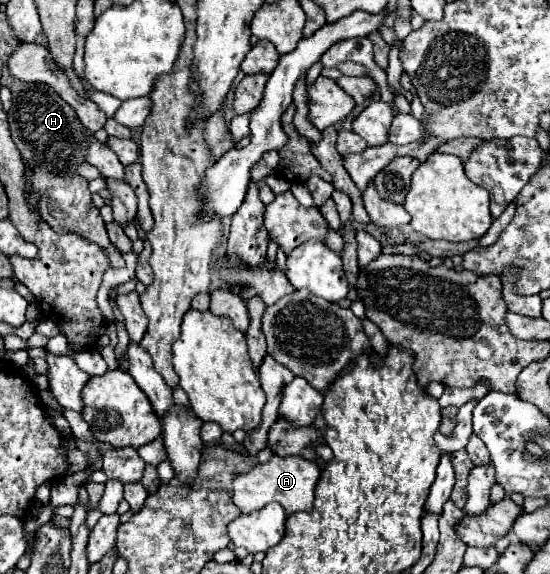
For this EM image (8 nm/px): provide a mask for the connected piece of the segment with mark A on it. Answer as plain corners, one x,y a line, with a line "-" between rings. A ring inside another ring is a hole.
272,456
268,464
258,464
254,470
248,474
240,474
234,478
234,504
244,512
250,514
258,508
264,508
270,502
278,502
284,506
286,514
294,512
310,512
314,508
314,488
320,476
318,464
304,460
300,456
290,456
290,458
280,458

